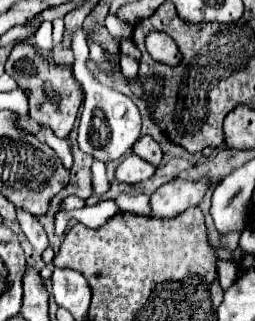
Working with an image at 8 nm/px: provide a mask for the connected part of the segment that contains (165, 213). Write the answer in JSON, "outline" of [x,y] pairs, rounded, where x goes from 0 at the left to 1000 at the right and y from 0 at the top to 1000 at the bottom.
{"outline":[[[675,561],[643,579],[627,579],[588,617],[596,617],[596,667],[627,679],[675,679],[706,660],[722,660],[745,642],[776,642],[776,629],[800,611],[816,567],[722,567],[722,561]]]}

